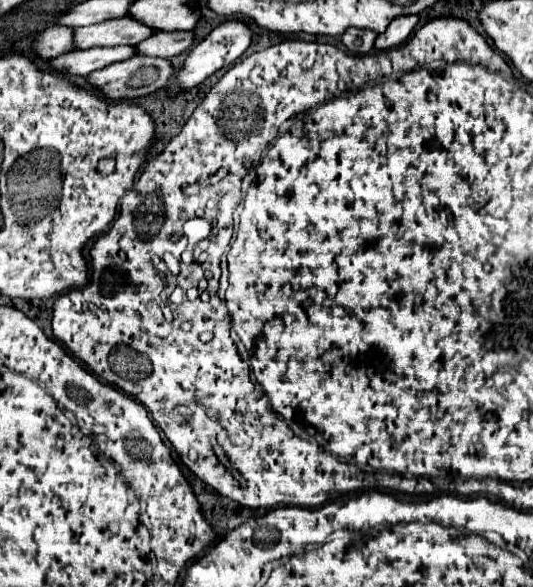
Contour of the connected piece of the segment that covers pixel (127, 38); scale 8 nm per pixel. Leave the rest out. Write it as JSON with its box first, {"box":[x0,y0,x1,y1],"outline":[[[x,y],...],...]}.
{"box":[74,17,154,49],"outline":[[[130,17],[108,19],[88,27],[74,29],[74,49],[90,47],[116,47],[116,45],[138,45],[148,39],[154,31]]]}

